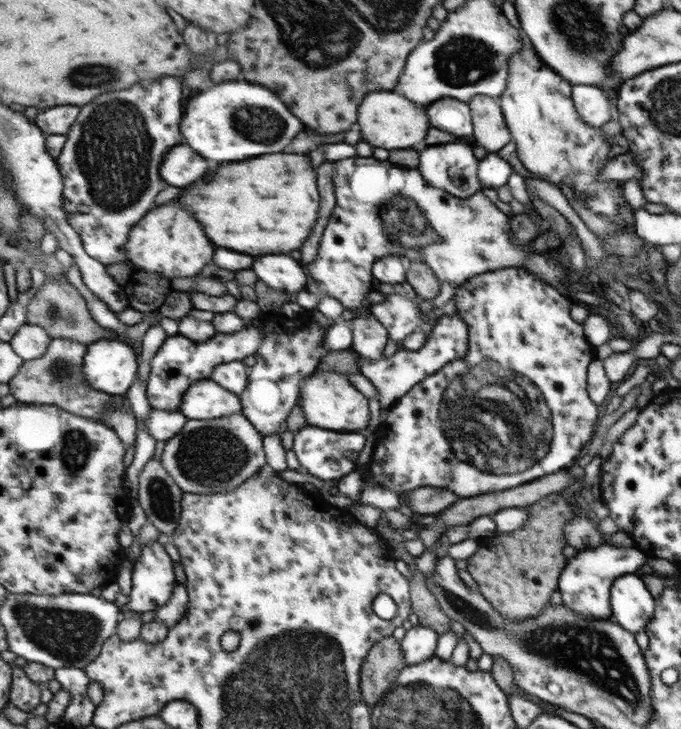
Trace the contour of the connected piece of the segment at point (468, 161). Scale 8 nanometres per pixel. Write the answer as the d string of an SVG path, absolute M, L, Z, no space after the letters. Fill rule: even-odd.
M439 144L439 146L427 146L425 150L418 148L419 174L435 188L444 190L457 198L467 198L483 187L477 182L475 170L478 170L477 158L473 156L471 148L467 144Z

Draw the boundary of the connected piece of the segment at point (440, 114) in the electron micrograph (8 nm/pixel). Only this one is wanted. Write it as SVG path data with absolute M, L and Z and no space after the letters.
M442 98L432 102L427 108L431 114L431 126L439 130L455 134L455 136L471 136L472 122L468 103L454 98Z

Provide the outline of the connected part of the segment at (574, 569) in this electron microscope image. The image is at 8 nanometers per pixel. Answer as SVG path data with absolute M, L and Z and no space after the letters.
M602 543L593 548L577 551L567 559L561 580L558 582L562 605L577 611L583 618L610 619L613 616L613 611L610 609L610 586L617 578L631 574L643 564L645 564L645 555L633 546L613 548L613 545Z

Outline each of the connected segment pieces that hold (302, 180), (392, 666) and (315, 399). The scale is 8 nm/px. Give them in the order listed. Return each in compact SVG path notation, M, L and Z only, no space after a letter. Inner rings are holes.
M267 154L263 158L231 164L225 168L219 168L219 172L213 176L209 184L195 184L193 188L185 190L179 200L185 202L185 206L195 212L195 216L203 222L209 238L217 246L225 246L243 254L283 254L291 250L299 250L303 240L313 230L311 226L317 224L318 210L321 204L321 195L317 194L318 186L315 186L315 172L313 166L305 156L297 154Z
M383 637L379 646L367 655L363 663L362 698L372 706L383 697L398 674L407 665L402 655L401 642L394 637Z
M314 371L299 385L297 406L306 425L323 427L325 430L360 432L369 424L367 400L345 378L345 374L329 371Z

